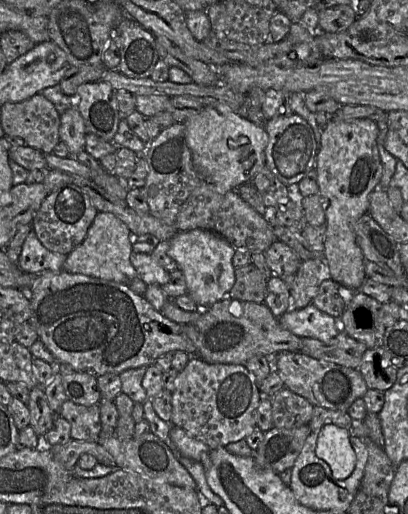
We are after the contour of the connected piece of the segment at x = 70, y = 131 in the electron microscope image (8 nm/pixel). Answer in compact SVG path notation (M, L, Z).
M74 104L60 115L59 136L60 141L67 146L70 156L75 157L84 150L85 123Z

